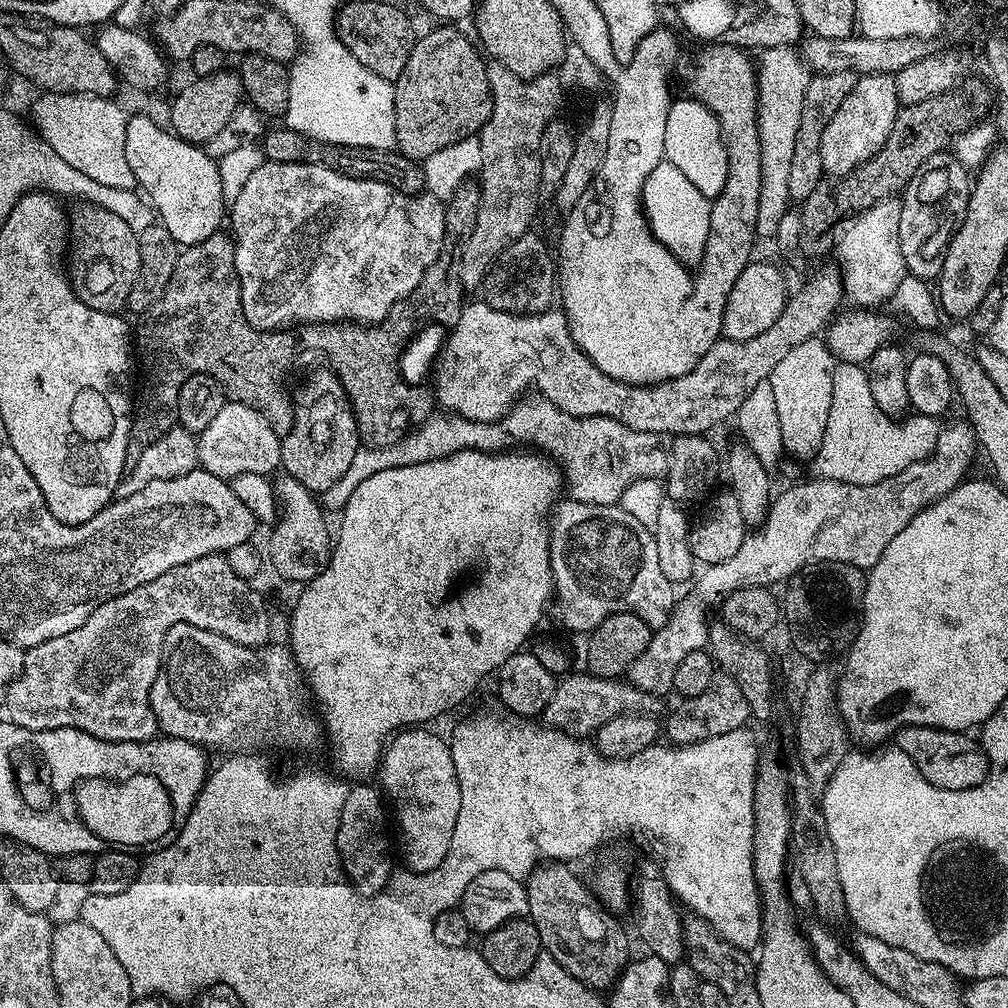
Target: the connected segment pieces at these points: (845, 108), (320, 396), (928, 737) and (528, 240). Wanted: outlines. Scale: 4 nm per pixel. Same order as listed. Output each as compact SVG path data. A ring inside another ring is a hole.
M870 74L856 81L854 90L838 106L838 114L830 118L830 126L822 130L822 166L829 177L839 178L862 166L890 138L894 118L902 105L898 98L895 75Z
M316 372L294 392L293 428L280 441L280 468L313 494L322 494L346 474L354 454L362 447L356 413L335 372Z
M910 726L909 728L901 728L894 737L895 747L902 750L902 754L906 754L906 758L910 758L910 762L914 762L914 766L922 774L922 778L926 778L926 782L930 782L936 788L945 788L946 790L966 790L967 788L976 788L983 780L988 777L988 755L984 753L983 747L975 739L971 740L971 735L963 732L951 732L950 730L942 730L941 728L927 728L926 726Z
M529 230L500 253L499 263L488 273L482 288L488 291L486 303L494 306L494 310L513 312L515 316L549 311L553 307L552 296L554 300L558 292L557 257L536 230Z

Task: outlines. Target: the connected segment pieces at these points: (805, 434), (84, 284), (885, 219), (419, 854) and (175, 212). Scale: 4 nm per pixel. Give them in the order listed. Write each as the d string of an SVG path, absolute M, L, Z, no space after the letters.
M813 338L790 350L790 354L775 366L768 377L774 390L774 402L778 406L778 426L782 430L782 446L785 453L796 460L815 460L822 446L822 434L826 434L826 418L830 418L830 402L834 394L834 370L838 361L823 339Z
M87 202L81 203L77 208L80 209L76 213L73 211L70 216L70 256L72 252L70 279L72 288L76 292L76 297L94 310L113 314L123 313L134 282L140 273L139 235L134 230L130 230L130 226L126 226L126 222L122 218L118 218L118 214L114 214L110 210Z
M883 200L867 208L844 229L838 241L838 253L844 259L843 299L860 310L872 310L875 304L891 301L906 275L902 246L898 242L900 200Z
M413 726L403 729L389 739L385 749L384 755L380 757L378 765L378 781L379 787L382 789L383 795L386 797L387 803L396 811L396 824L400 827L400 844L398 840L398 848L404 851L404 864L403 867L409 872L429 872L434 870L438 866L442 866L442 862L446 858L446 854L450 850L453 840L456 839L458 831L458 825L460 823L460 779L456 777L456 771L454 770L454 758L452 757L452 749L449 741L444 740L440 736L435 736L432 732L427 732L429 729L424 726Z
M133 115L126 130L126 162L130 162L130 170L134 170L137 185L145 188L147 199L150 201L159 223L176 240L177 245L187 246L202 242L216 232L221 231L222 223L226 220L226 201L224 199L222 179L219 177L217 161L204 153L199 144L191 144L171 130L159 128L148 116Z

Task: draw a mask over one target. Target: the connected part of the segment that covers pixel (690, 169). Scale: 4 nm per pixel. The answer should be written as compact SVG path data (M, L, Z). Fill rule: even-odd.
M695 98L675 99L666 120L667 163L677 168L681 176L697 193L712 195L712 184L726 184L729 174L728 148L725 146L720 123L706 105Z

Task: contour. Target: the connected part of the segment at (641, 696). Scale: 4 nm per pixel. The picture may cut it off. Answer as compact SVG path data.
M568 674L556 685L552 701L544 707L542 720L549 728L559 728L561 732L577 738L588 738L597 733L606 722L628 713L656 714L661 701L636 688L623 679L603 680L601 676Z

